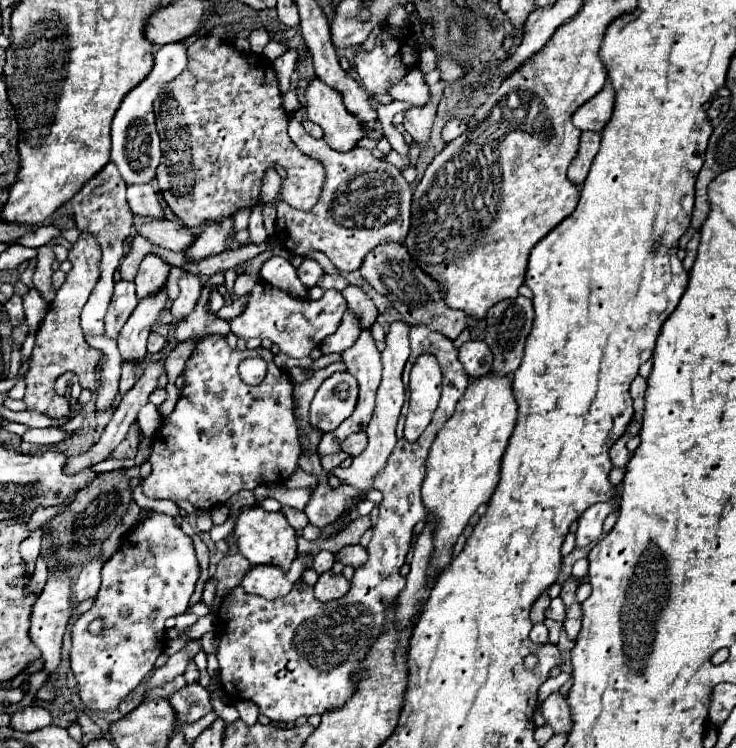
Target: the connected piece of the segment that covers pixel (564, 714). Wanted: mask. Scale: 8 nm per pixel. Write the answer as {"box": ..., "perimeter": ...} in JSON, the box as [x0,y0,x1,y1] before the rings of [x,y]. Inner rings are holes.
{"box":[542,692,572,732],"perimeter":[[[552,692],[542,702],[542,714],[546,718],[546,724],[554,728],[554,732],[570,732],[572,720],[570,720],[570,708],[566,698],[560,692]]]}

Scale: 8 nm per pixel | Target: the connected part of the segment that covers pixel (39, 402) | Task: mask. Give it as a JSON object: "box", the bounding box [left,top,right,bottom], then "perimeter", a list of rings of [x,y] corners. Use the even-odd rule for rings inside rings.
{"box":[24,232,102,418],"perimeter":[[[82,232],[78,236],[78,242],[72,246],[68,260],[74,264],[72,272],[68,274],[66,282],[56,294],[56,300],[50,304],[48,314],[44,316],[38,334],[36,334],[36,346],[32,352],[30,370],[24,378],[26,382],[26,394],[24,402],[28,404],[28,410],[38,410],[50,418],[62,418],[70,412],[70,400],[66,396],[56,394],[54,382],[64,372],[74,372],[80,380],[80,386],[94,392],[96,390],[96,366],[102,354],[98,350],[90,348],[84,340],[82,328],[80,328],[80,312],[82,306],[88,302],[90,292],[94,290],[94,282],[98,282],[98,262],[102,258],[100,246],[92,234]]]}

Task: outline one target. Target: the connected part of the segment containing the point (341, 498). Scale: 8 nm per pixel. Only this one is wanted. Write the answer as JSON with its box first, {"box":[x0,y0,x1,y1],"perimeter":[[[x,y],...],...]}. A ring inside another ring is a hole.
{"box":[306,478,382,528],"perimeter":[[[324,478],[318,488],[314,488],[314,496],[310,500],[310,504],[306,506],[306,516],[310,520],[310,524],[318,526],[318,528],[324,528],[332,522],[336,522],[340,518],[340,514],[346,510],[346,500],[348,498],[360,497],[361,499],[368,499],[375,503],[373,512],[375,514],[369,514],[371,522],[374,525],[378,520],[378,507],[382,501],[382,493],[376,489],[371,489],[367,492],[361,492],[352,488],[352,486],[338,486],[338,488],[332,488],[328,484],[328,480]]]}

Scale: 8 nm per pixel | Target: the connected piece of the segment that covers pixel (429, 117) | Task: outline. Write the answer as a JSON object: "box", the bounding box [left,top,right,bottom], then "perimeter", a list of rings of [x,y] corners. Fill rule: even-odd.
{"box":[404,104,436,148],"perimeter":[[[426,104],[420,108],[410,108],[404,112],[406,120],[404,120],[404,130],[412,136],[414,142],[418,142],[420,148],[428,148],[430,144],[430,130],[436,118],[436,106],[434,104]]]}

